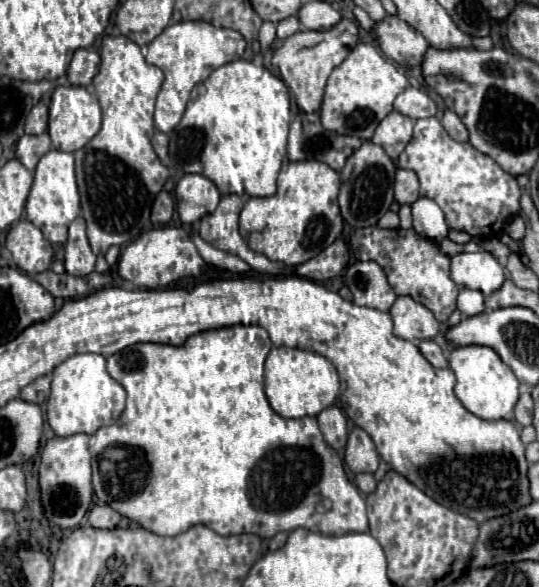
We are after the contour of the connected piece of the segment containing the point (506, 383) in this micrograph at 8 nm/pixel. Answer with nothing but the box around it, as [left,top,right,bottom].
[449,346,519,420]

